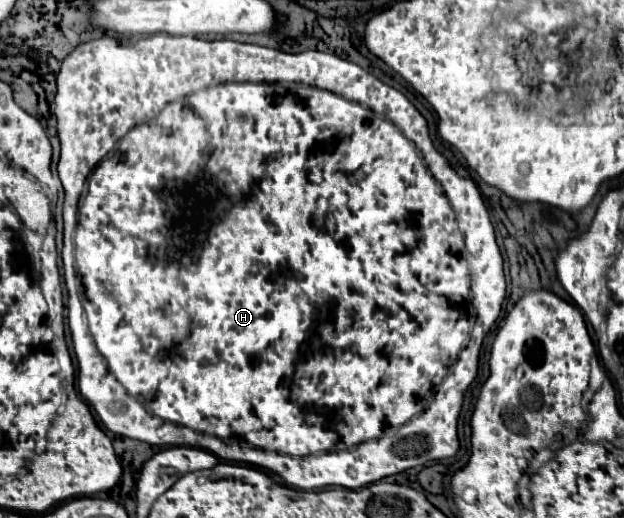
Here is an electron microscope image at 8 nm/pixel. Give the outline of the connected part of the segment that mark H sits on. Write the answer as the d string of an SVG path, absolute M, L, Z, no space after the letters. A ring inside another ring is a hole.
M105 35L101 39L93 39L89 43L77 45L63 59L61 69L57 73L57 95L53 101L53 115L57 117L57 137L61 145L57 175L65 189L65 207L63 207L65 247L61 251L61 257L65 263L63 275L65 275L65 285L69 291L69 329L71 329L71 339L73 339L73 351L79 363L79 391L83 399L95 409L95 415L105 425L105 429L109 429L111 433L123 435L123 437L151 443L151 445L209 447L209 437L205 437L203 433L215 435L219 439L239 437L251 443L253 447L237 445L237 443L225 445L221 441L221 459L257 465L277 475L281 473L279 475L281 479L285 479L289 485L299 487L303 491L331 487L331 485L345 487L345 489L359 489L359 487L377 483L389 475L401 473L405 469L425 465L425 461L437 461L437 459L453 457L457 453L459 449L457 419L459 419L461 405L463 405L463 393L477 375L477 359L479 359L481 341L487 335L489 327L499 317L501 303L505 299L507 283L505 283L505 273L503 273L503 257L495 243L495 231L493 231L489 213L483 205L483 199L475 183L471 179L459 177L445 163L445 157L433 149L425 117L409 103L409 99L401 91L381 83L371 73L365 73L365 69L361 69L359 65L337 57L337 55L323 53L323 51L285 53L285 51L251 45L251 43L239 43L239 41L229 41L229 39L205 41L205 39L197 39L189 35L187 37L171 37L171 35L141 37L141 39L135 39L133 45L119 45L115 37ZM227 81L261 81L261 83L227 83ZM87 177L89 177L87 193L81 195ZM389 427L399 427L399 429L391 437L381 437Z

